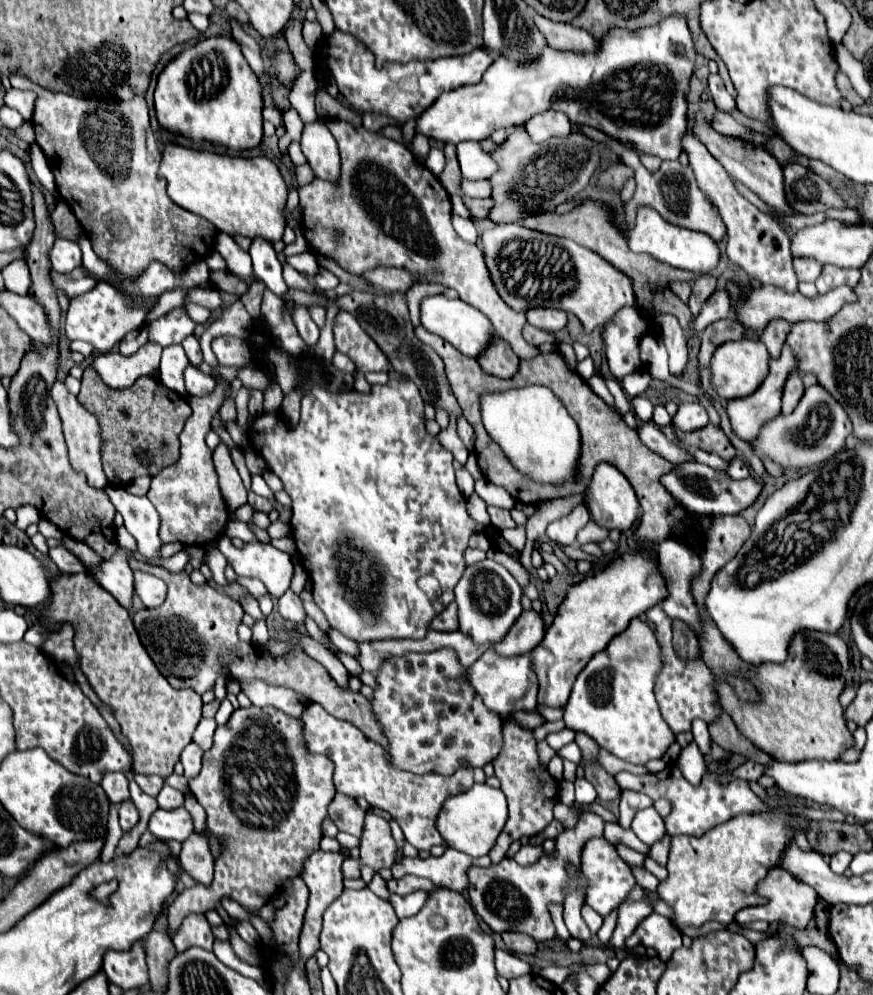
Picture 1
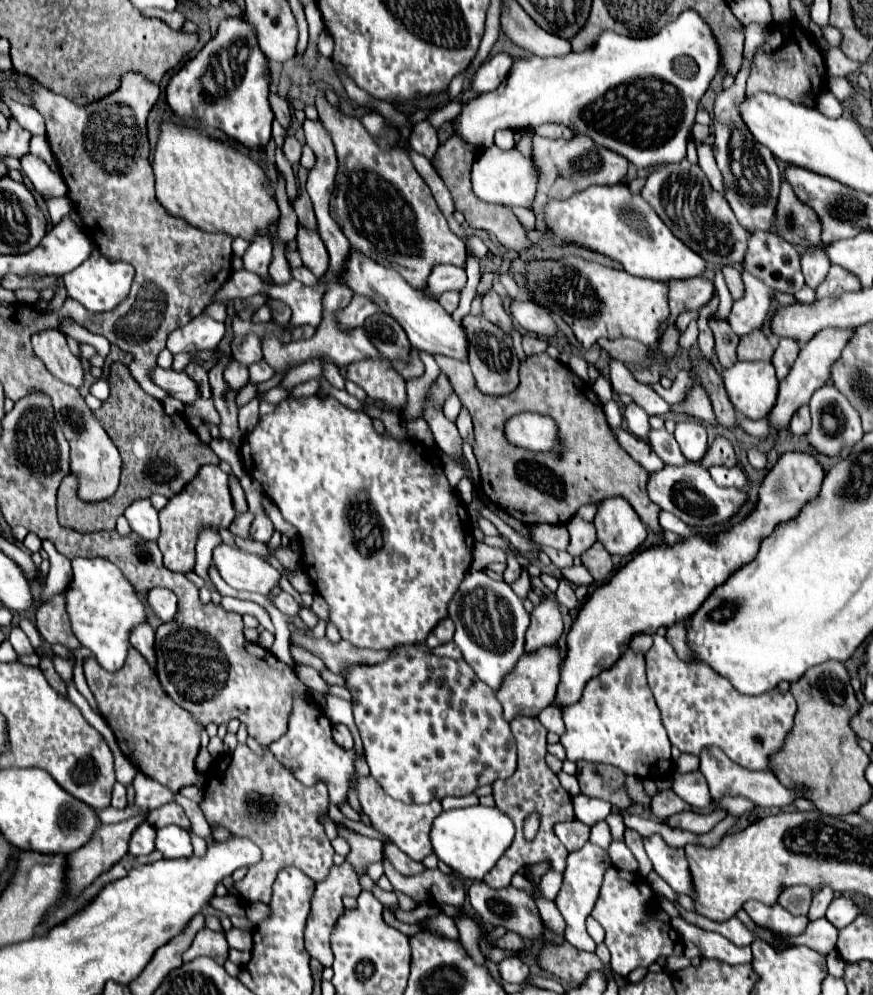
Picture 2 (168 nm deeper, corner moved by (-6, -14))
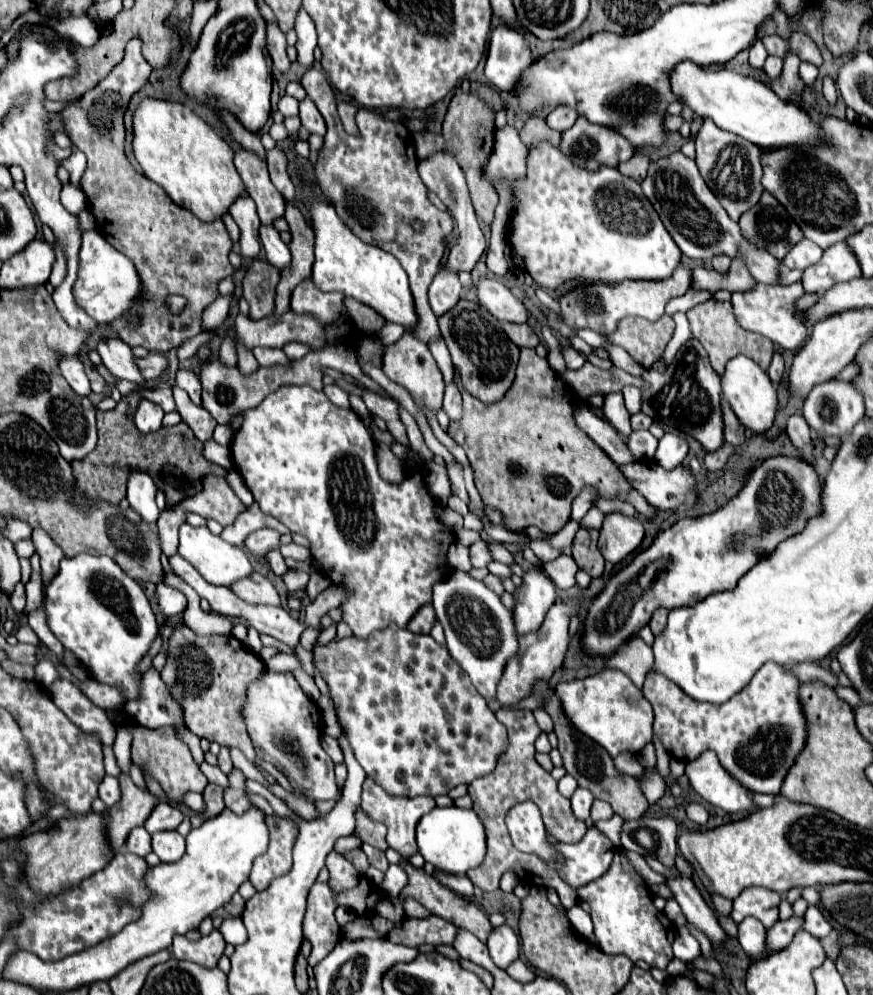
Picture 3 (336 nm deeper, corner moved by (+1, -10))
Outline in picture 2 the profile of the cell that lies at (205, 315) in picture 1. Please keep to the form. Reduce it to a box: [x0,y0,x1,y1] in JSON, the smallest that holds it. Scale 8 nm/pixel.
[203,303,227,322]

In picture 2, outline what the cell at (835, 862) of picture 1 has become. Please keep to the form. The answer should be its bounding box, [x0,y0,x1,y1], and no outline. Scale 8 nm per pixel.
[808,886,834,920]

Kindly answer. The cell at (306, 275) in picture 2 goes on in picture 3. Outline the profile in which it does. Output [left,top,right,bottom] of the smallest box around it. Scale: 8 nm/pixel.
[259,226,291,270]

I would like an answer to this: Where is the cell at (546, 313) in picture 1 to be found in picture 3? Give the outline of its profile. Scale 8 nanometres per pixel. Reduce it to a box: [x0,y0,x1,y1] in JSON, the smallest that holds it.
[475,278,527,324]

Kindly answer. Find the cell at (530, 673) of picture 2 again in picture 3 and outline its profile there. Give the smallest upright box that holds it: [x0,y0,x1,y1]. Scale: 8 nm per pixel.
[497,600,581,706]

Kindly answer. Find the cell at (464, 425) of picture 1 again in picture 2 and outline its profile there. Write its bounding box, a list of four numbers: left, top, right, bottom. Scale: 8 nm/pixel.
[456,408,474,444]

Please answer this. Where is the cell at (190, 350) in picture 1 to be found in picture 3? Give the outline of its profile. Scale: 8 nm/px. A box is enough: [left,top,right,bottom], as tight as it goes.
[177,370,201,406]

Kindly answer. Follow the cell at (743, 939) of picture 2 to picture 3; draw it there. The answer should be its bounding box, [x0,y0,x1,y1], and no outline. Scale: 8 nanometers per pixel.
[739,918,765,956]

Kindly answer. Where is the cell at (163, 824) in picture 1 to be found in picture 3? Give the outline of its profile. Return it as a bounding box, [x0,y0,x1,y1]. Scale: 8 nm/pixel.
[153,832,185,862]

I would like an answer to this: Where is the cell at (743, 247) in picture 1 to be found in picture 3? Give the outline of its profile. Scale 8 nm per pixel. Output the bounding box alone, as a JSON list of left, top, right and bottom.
[781,262,803,284]

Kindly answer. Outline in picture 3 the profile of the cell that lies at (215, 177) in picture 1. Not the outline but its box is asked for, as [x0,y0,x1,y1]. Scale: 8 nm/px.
[133,98,247,220]

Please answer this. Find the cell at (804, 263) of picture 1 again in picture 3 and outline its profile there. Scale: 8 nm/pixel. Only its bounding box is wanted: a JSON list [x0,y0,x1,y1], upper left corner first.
[783,238,823,270]

